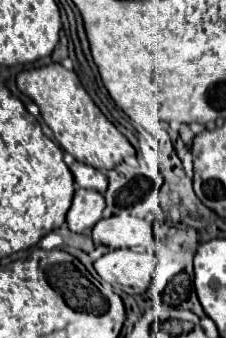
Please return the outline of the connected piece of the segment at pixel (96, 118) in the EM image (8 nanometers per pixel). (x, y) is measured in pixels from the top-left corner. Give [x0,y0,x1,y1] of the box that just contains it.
[17,64,135,172]

